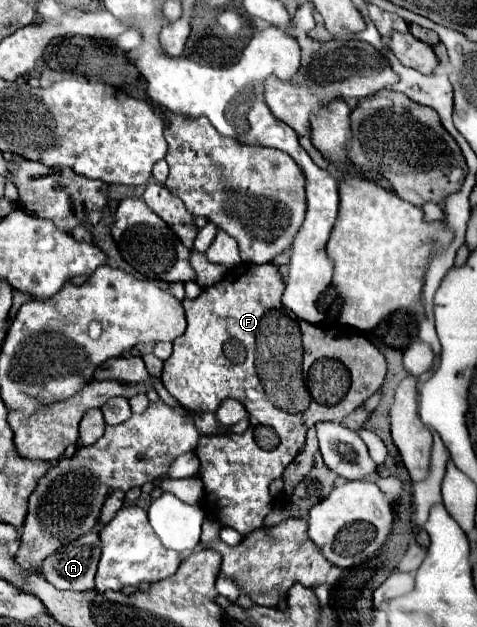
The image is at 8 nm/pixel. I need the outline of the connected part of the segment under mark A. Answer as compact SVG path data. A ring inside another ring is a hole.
M88 532L50 556L42 576L60 590L94 590L100 554L102 544L98 532Z

